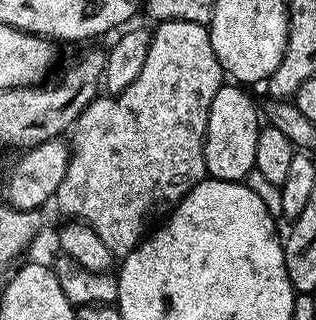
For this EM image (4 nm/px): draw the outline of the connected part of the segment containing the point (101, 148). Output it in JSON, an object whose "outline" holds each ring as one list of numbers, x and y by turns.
{"outline":[[162,20,155,25,150,42,150,54,146,54,146,66,138,73,138,78,126,90,118,96,101,95,92,100,82,110,82,114,70,129,70,155,66,166,66,178,62,178,62,186,58,186,54,197,54,204,60,207,60,212,64,218,71,218,81,224,88,224,102,242,112,252,113,257,123,258,129,256,144,239,157,227,158,222,163,221,168,213,174,211,182,202,182,198,194,185,205,179,206,169,204,167,204,135,208,125,208,115,210,114,210,102,214,102,214,94,218,94,220,85,225,79,226,73,218,62,218,54,214,54,214,46,210,42,210,34,205,25,198,22,182,22,181,20]]}

